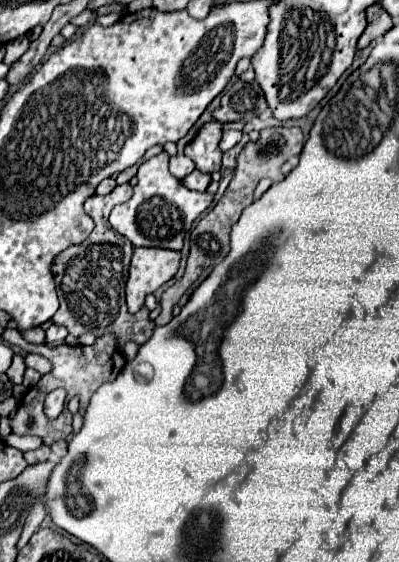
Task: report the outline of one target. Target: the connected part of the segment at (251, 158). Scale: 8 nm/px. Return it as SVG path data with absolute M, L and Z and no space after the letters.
M278 126L278 128L266 128L260 132L260 140L258 142L248 142L246 148L240 152L238 156L238 166L234 172L234 178L228 186L228 190L224 192L224 196L220 198L220 202L206 214L202 216L202 220L194 226L194 230L190 232L190 256L188 256L188 264L186 264L186 272L184 276L174 282L160 298L160 306L162 312L160 316L154 320L156 326L168 324L172 320L172 308L178 304L178 300L184 296L184 292L198 280L198 276L206 270L206 268L214 268L216 264L220 264L226 254L230 252L230 226L240 218L242 210L254 200L254 188L262 178L272 178L272 180L280 180L282 178L282 164L290 158L290 156L298 156L304 148L304 138L302 138L302 130L296 126Z

